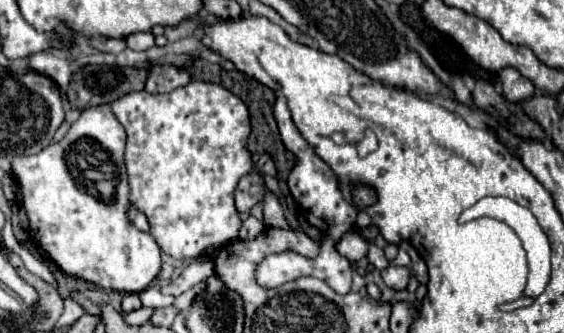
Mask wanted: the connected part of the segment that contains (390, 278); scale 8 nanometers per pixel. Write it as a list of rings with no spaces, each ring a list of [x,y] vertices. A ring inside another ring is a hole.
[[[388,266],[382,272],[382,278],[392,290],[404,290],[408,280],[410,280],[410,270],[402,268],[402,266]]]

